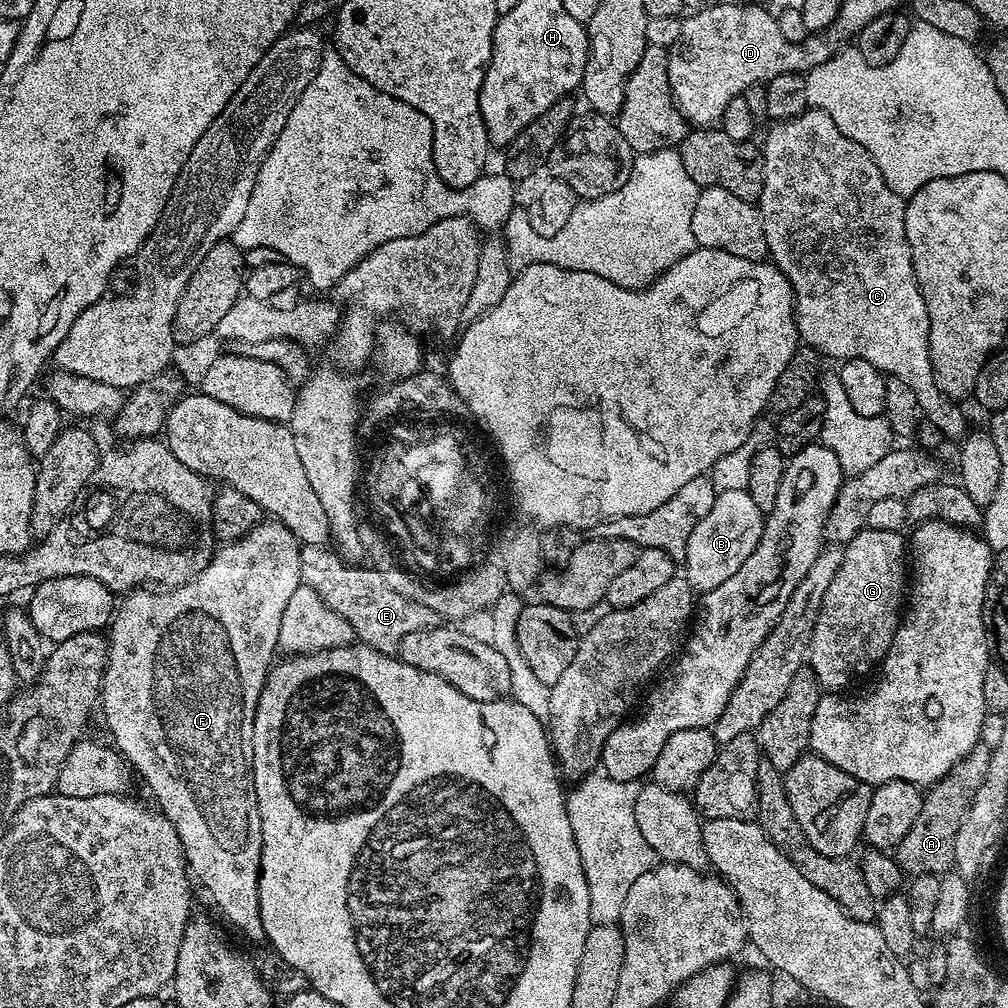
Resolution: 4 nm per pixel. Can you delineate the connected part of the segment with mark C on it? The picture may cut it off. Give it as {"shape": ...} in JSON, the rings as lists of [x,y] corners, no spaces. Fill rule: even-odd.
{"shape":[[[809,107],[808,111],[803,112],[802,115],[795,116],[789,120],[781,120],[773,123],[771,126],[773,128],[769,130],[764,144],[762,143],[764,185],[762,186],[762,194],[758,201],[758,211],[763,219],[765,240],[768,243],[767,255],[770,257],[771,263],[775,264],[784,273],[784,277],[792,281],[794,311],[799,339],[807,347],[814,348],[817,353],[823,355],[825,352],[828,356],[859,358],[870,362],[880,372],[883,372],[885,377],[910,386],[910,391],[913,392],[914,398],[918,398],[921,417],[927,423],[929,420],[934,427],[940,428],[941,434],[946,439],[953,440],[953,442],[963,440],[970,431],[968,420],[964,417],[963,410],[960,409],[961,405],[949,400],[946,394],[942,394],[942,390],[934,378],[934,370],[930,362],[930,354],[928,353],[928,311],[916,281],[917,276],[914,274],[914,266],[916,265],[914,253],[910,250],[910,242],[906,238],[905,197],[894,194],[894,190],[890,190],[890,186],[886,186],[886,182],[882,178],[882,174],[878,170],[878,166],[871,154],[858,142],[846,138],[842,134],[842,130],[838,130],[838,126],[834,126],[834,118],[830,118],[830,114],[826,114],[821,108]],[[787,176],[792,176],[792,189],[788,189],[784,185],[784,179]]]}

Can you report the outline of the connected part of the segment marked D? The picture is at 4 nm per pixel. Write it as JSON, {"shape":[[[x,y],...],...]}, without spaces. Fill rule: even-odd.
{"shape":[[[712,4],[693,16],[685,15],[679,25],[676,42],[668,54],[668,81],[672,103],[677,112],[692,126],[712,126],[719,121],[726,106],[736,96],[743,96],[748,87],[763,85],[783,72],[800,72],[804,48],[786,40],[779,30],[777,17],[756,4],[743,8],[740,4]]]}

